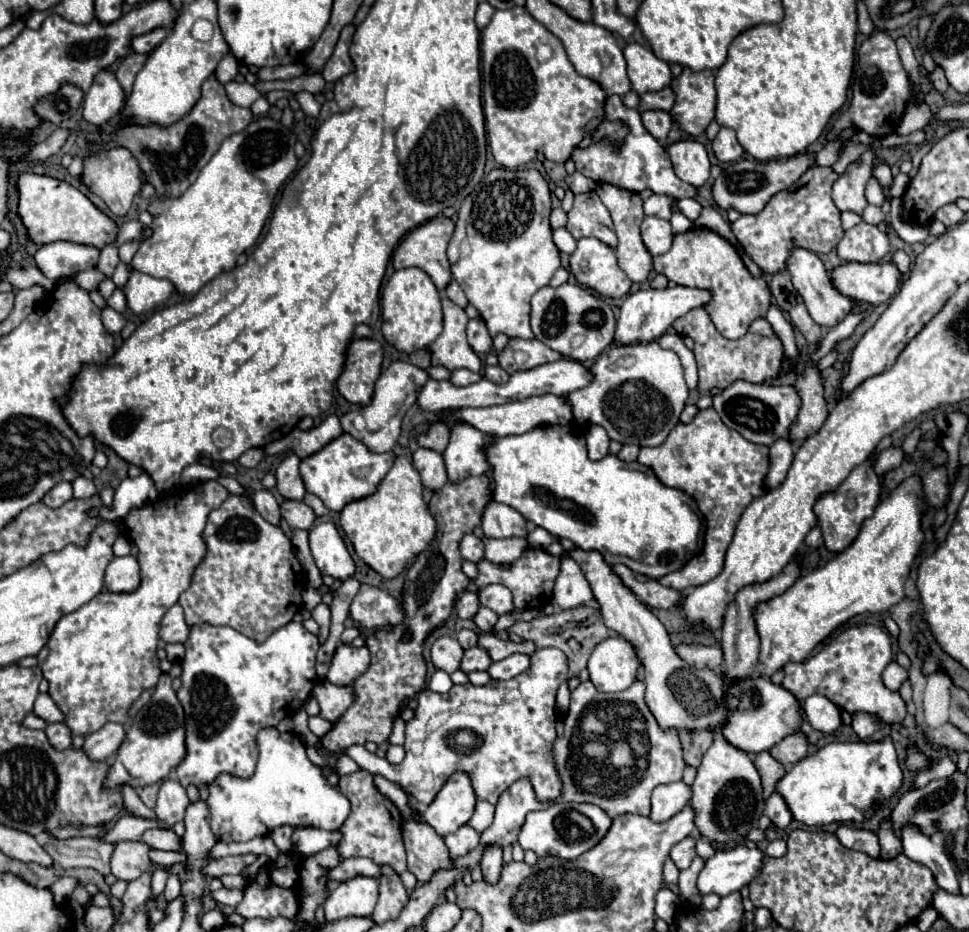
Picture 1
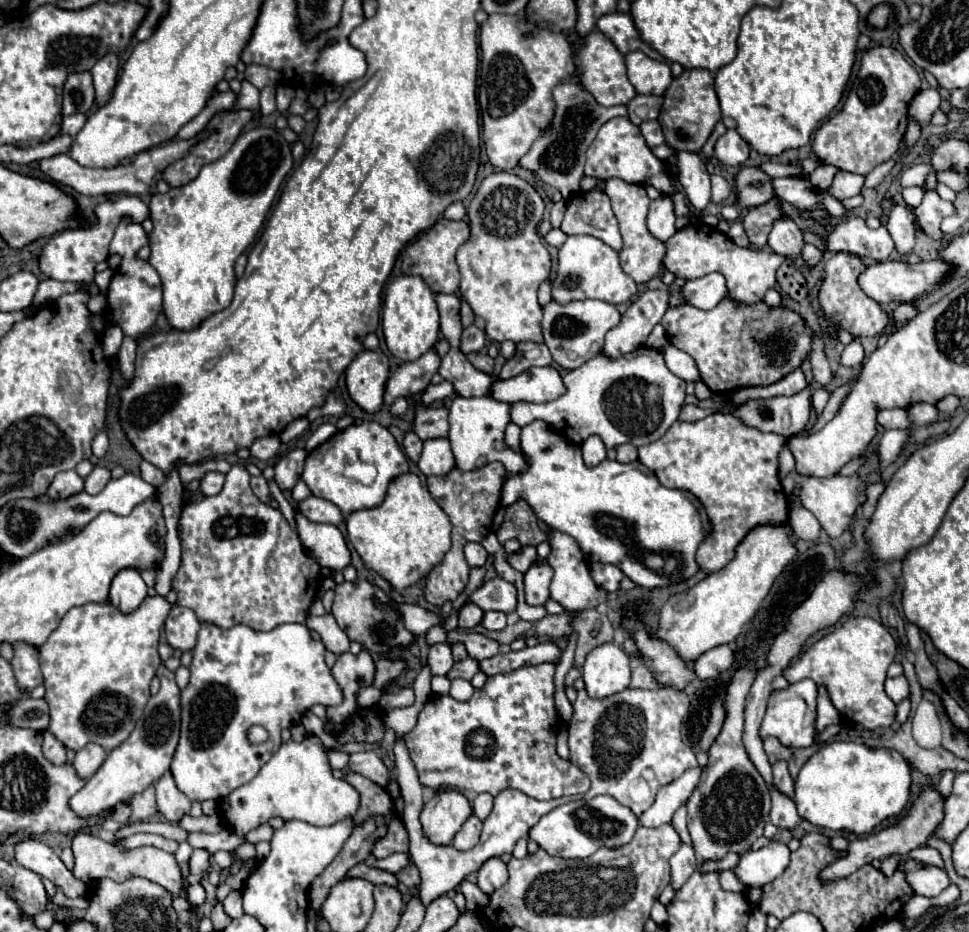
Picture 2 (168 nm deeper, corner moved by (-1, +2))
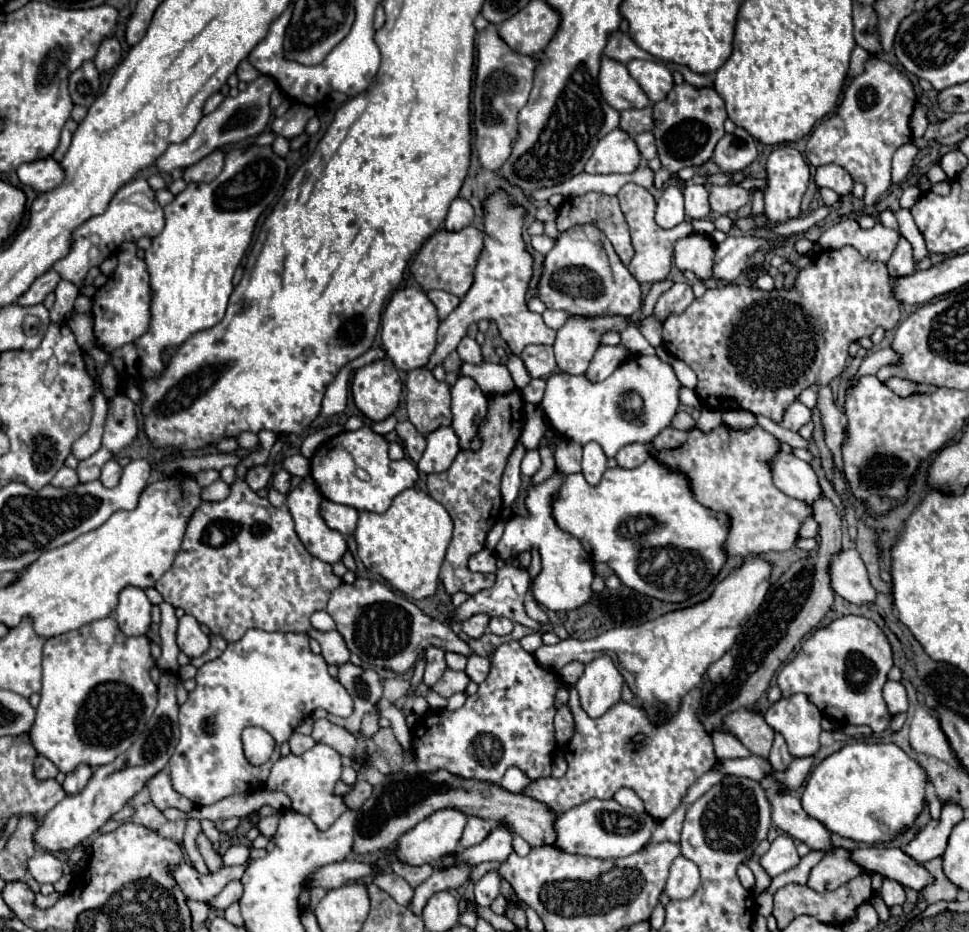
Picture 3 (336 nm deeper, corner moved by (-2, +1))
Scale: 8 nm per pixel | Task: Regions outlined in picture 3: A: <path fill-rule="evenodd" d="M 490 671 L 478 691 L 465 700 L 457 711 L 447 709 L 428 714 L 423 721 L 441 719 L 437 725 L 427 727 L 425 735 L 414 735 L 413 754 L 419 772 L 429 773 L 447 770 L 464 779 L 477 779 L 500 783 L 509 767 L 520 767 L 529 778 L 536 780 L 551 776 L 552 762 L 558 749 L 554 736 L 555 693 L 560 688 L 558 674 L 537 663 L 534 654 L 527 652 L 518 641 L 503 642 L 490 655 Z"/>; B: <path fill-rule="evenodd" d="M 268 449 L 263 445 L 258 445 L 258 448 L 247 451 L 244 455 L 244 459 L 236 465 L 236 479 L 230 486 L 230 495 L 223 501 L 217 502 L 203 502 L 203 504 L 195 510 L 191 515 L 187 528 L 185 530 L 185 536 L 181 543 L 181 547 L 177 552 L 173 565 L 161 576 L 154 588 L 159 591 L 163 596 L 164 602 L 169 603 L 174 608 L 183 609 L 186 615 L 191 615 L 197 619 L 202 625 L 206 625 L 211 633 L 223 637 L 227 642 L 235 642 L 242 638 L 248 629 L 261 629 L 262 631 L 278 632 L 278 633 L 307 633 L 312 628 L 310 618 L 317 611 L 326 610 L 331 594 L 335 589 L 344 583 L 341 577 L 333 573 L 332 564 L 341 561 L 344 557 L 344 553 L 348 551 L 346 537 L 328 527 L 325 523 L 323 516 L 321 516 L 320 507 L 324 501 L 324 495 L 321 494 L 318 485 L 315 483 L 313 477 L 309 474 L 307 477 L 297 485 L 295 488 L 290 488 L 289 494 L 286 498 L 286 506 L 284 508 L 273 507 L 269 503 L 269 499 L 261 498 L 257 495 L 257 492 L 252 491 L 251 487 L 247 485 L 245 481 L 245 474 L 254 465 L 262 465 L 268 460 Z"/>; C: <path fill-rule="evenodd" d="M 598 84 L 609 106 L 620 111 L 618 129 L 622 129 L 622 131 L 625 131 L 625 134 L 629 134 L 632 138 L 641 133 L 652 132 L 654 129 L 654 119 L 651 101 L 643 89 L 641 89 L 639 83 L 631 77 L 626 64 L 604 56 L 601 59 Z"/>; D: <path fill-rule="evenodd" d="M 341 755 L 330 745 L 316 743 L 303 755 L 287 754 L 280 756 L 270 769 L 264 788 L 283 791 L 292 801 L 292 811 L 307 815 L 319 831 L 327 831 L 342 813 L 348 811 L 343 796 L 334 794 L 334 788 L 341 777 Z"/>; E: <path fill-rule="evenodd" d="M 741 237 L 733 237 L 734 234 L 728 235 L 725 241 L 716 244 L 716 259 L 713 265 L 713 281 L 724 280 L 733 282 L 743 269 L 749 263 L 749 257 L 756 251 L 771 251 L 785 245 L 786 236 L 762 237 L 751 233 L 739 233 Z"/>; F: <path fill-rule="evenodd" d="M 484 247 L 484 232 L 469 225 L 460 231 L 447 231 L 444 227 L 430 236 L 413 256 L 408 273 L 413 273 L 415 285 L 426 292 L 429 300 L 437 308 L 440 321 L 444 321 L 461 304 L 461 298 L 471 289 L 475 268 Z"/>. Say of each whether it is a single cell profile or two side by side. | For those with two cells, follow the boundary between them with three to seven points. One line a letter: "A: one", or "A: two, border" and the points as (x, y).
A: one
B: two, border (285, 506), (290, 513), (294, 530), (300, 542), (314, 556), (331, 564)
C: two, border (651, 106), (626, 108), (620, 112)
D: one
E: one
F: two, border (425, 291), (432, 288), (440, 288), (460, 298)

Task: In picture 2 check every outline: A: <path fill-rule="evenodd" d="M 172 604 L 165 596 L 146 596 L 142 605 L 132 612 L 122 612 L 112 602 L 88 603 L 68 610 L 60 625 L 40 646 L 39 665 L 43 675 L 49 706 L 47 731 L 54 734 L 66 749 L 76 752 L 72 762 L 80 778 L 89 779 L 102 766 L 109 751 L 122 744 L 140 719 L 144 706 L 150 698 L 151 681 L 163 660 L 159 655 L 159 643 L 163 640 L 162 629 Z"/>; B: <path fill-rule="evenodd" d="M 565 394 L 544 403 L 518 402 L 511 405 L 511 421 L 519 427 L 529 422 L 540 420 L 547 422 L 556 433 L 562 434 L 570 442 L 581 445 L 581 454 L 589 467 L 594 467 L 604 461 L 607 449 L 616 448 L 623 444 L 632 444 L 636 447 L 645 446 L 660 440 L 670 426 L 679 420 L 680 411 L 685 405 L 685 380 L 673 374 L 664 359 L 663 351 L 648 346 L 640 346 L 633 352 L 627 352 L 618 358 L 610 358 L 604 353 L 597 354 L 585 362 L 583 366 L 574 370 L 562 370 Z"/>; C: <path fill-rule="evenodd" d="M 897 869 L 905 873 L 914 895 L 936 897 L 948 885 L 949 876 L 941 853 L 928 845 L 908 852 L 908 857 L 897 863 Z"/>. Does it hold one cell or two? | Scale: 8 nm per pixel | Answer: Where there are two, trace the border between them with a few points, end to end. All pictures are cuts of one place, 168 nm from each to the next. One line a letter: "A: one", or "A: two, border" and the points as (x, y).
A: two, border (76, 751), (92, 741), (100, 744), (107, 752)
B: two, border (580, 444), (588, 436), (596, 434), (607, 448)
C: two, border (908, 857), (926, 863), (944, 869)

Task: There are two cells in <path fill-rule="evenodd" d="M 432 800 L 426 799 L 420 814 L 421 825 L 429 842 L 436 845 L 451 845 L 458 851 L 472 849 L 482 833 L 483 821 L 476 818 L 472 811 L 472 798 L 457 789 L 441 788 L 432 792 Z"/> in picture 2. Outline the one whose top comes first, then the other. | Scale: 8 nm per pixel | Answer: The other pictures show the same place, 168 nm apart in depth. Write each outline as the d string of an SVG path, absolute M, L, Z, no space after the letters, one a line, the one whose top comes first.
M441 788L438 791L432 792L434 796L432 800L426 799L423 809L420 814L421 825L429 842L436 845L451 845L454 835L468 820L469 816L473 815L472 798L457 789Z
M475 815L469 816L468 820L458 830L452 839L451 846L458 851L467 851L472 849L478 841L482 833L483 821L476 818Z

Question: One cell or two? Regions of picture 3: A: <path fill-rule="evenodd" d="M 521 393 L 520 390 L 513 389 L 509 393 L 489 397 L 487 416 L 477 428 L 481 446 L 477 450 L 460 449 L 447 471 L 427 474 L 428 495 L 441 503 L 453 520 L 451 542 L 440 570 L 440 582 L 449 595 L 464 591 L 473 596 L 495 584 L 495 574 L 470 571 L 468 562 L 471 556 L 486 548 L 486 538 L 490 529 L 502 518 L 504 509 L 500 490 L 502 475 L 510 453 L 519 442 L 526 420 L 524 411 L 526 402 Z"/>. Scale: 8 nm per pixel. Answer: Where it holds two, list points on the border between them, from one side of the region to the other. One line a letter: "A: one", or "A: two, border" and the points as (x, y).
A: one

